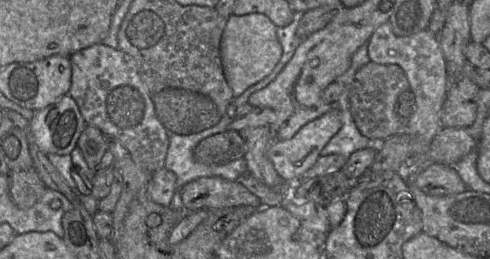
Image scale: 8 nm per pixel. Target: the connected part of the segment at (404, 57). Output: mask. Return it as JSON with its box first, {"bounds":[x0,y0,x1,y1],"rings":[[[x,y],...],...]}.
{"bounds":[368,21,450,179],"rings":[[[387,21],[381,24],[369,38],[368,55],[372,62],[400,67],[406,75],[410,90],[415,97],[413,112],[407,120],[404,120],[403,124],[403,130],[413,139],[413,154],[404,168],[406,179],[407,176],[416,175],[432,163],[427,157],[427,152],[432,140],[443,128],[439,114],[447,96],[450,80],[439,35],[425,29],[410,36],[396,36],[392,31],[391,23]]]}

